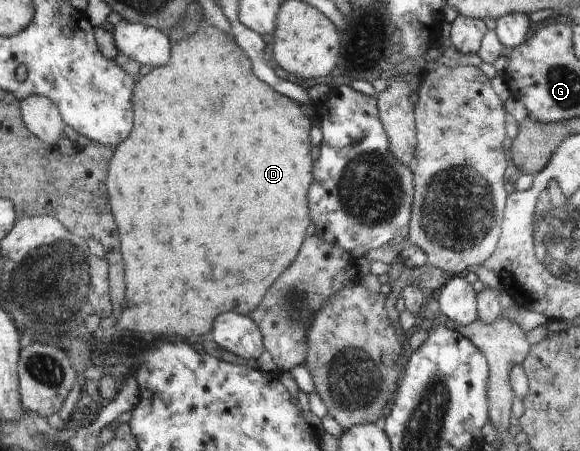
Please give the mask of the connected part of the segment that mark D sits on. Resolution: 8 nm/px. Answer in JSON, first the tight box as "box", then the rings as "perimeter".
{"box":[108,20,313,339],"perimeter":[[[203,20],[198,31],[193,35],[186,36],[179,43],[173,43],[172,53],[173,63],[151,69],[144,77],[138,76],[137,95],[133,95],[132,100],[132,107],[137,107],[137,127],[133,127],[133,135],[129,135],[125,143],[117,146],[116,156],[112,160],[112,166],[109,167],[108,178],[112,212],[115,213],[117,227],[121,227],[121,247],[125,247],[125,281],[129,283],[129,299],[125,299],[119,327],[159,335],[163,339],[168,339],[171,335],[204,336],[212,332],[213,319],[219,313],[241,311],[241,315],[249,316],[249,313],[257,308],[265,291],[293,263],[293,259],[297,257],[297,253],[300,253],[300,248],[305,242],[305,233],[311,218],[311,213],[307,211],[307,189],[313,179],[311,177],[313,159],[309,155],[311,151],[309,119],[303,115],[301,107],[295,101],[275,93],[269,85],[265,85],[253,75],[249,57],[241,51],[240,45],[229,34]]]}

